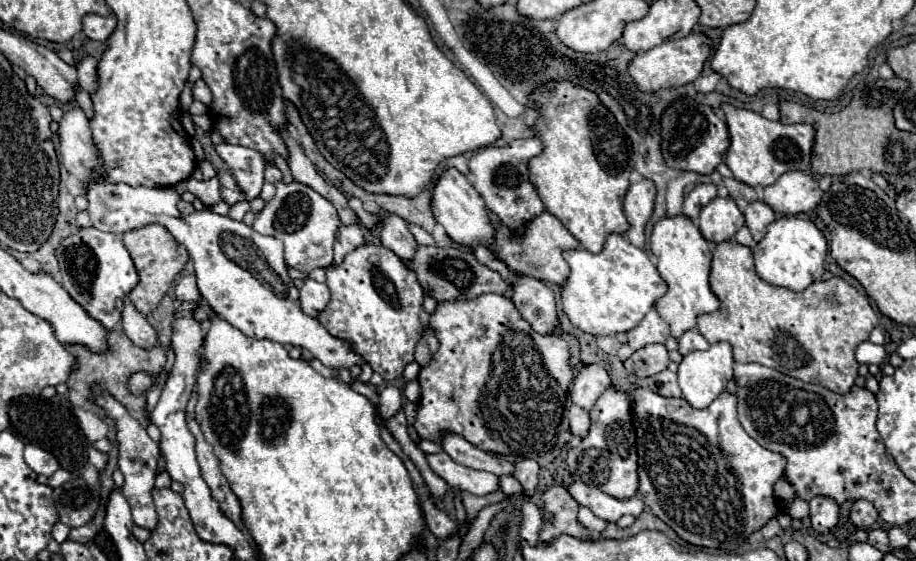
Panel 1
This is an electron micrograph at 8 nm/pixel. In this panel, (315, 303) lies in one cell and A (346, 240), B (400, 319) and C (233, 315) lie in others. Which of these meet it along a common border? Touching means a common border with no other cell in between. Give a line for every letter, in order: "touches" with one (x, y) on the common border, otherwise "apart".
A: apart
B: touches (328, 302)
C: touches (303, 309)

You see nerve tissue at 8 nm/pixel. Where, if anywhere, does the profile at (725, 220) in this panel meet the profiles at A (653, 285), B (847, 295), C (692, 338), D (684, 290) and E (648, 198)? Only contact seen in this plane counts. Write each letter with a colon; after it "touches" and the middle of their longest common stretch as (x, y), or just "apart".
A: apart
B: touches (723, 241)
C: apart
D: touches (702, 235)
E: apart

